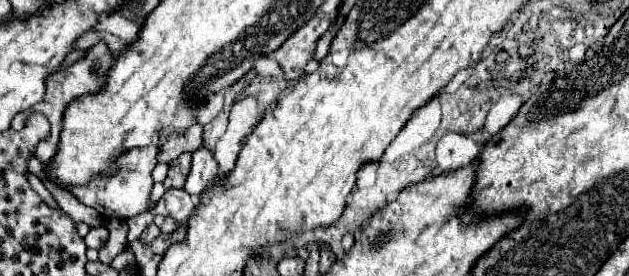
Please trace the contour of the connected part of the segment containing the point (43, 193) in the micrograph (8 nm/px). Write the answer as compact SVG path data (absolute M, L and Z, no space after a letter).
M32 173L27 174L28 182L31 188L46 202L50 207L60 210L51 193L46 189L43 183Z

